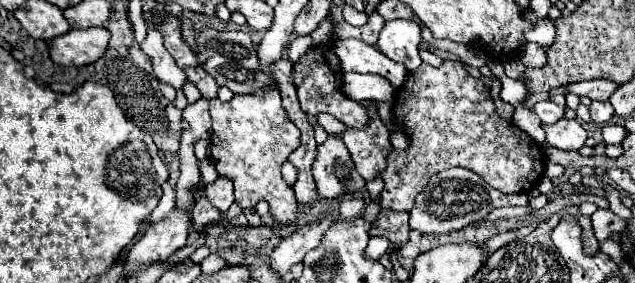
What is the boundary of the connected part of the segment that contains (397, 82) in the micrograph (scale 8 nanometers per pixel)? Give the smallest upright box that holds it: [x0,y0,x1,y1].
[335,39,407,87]

